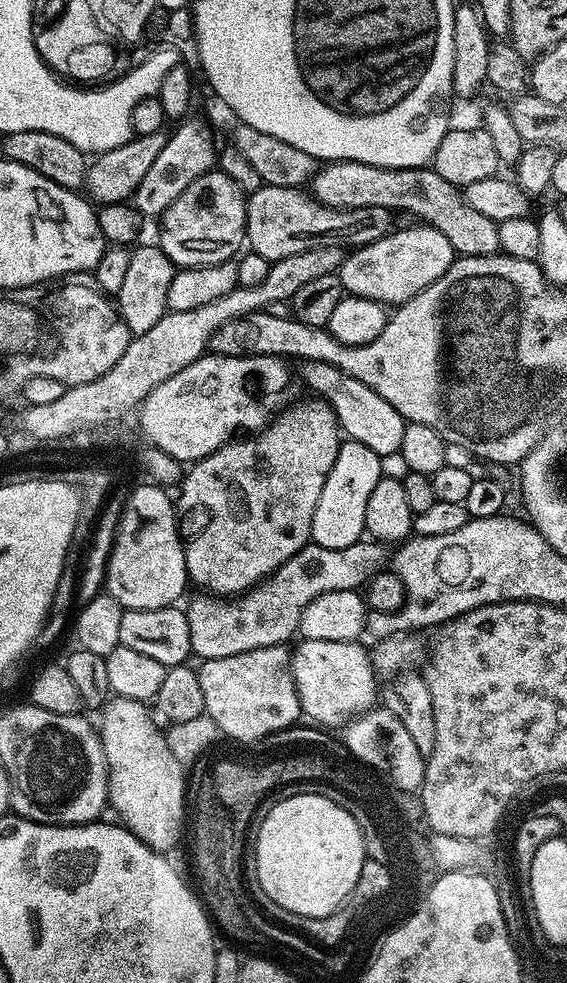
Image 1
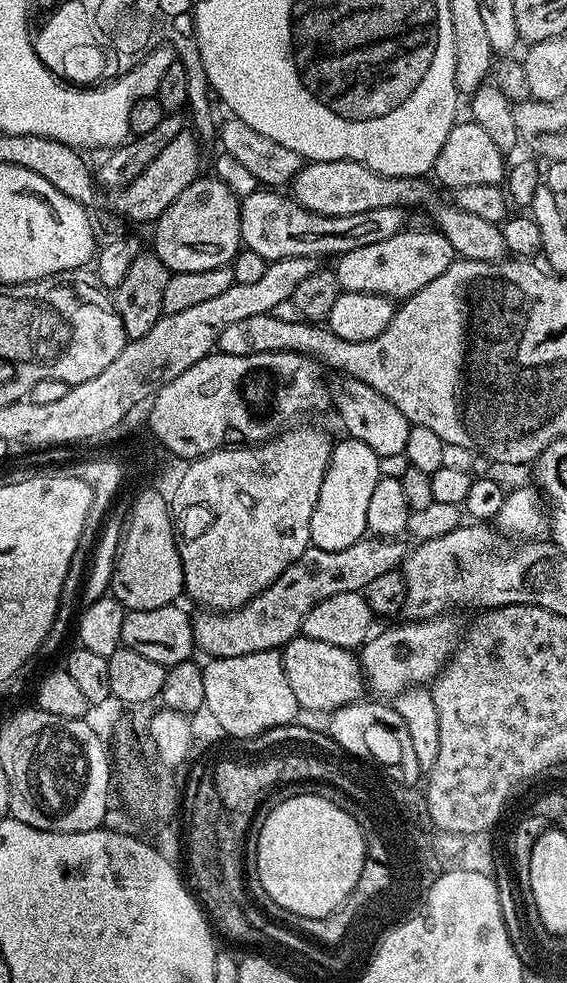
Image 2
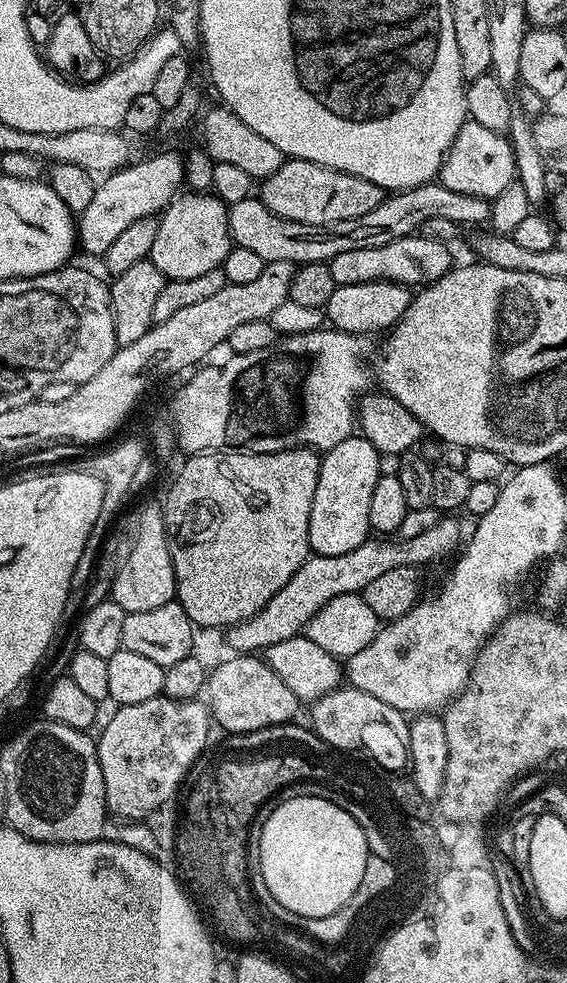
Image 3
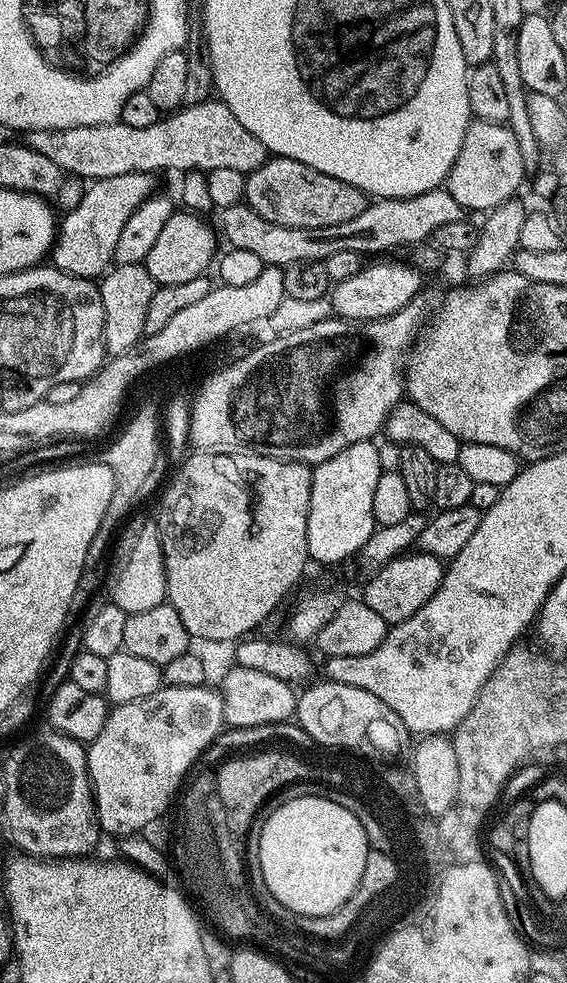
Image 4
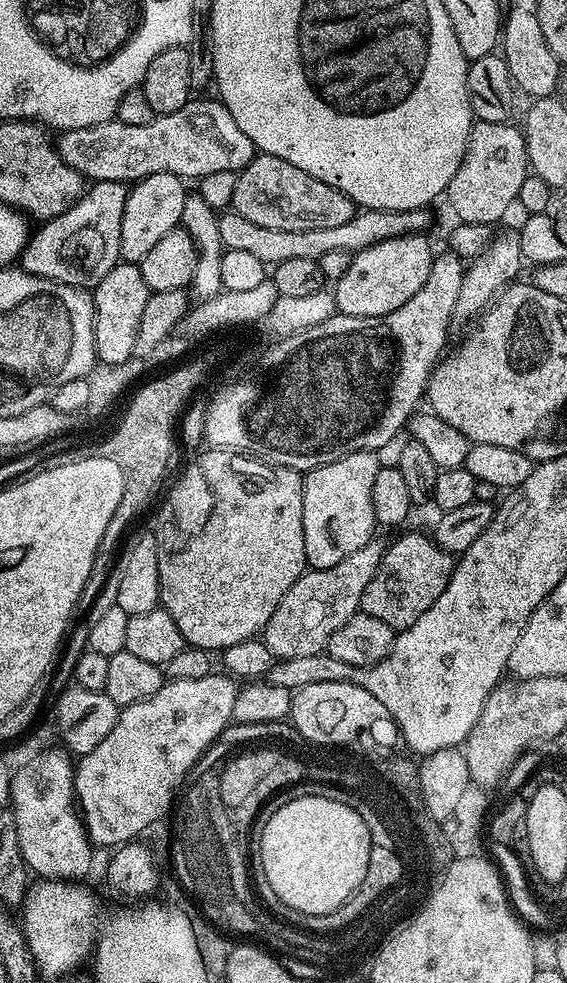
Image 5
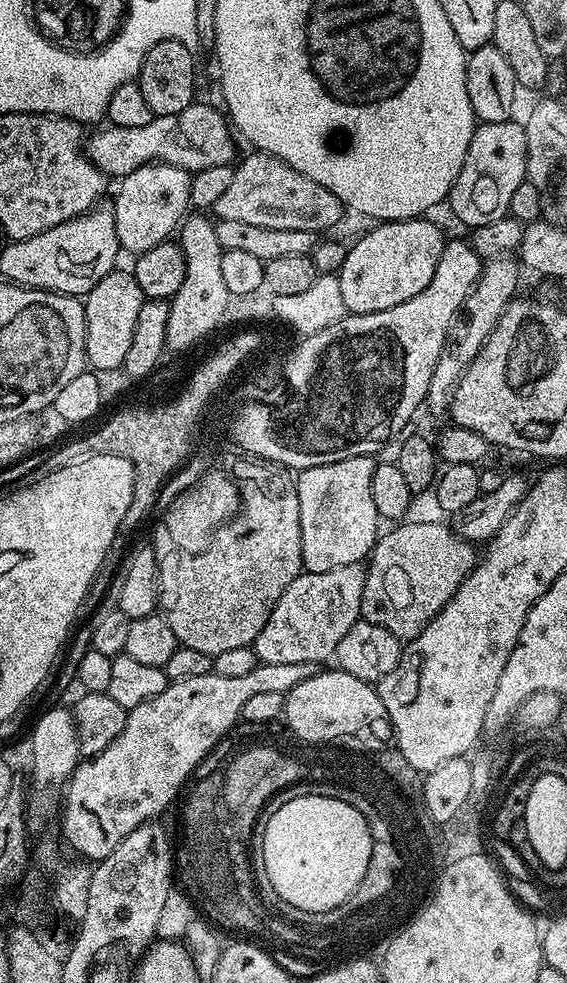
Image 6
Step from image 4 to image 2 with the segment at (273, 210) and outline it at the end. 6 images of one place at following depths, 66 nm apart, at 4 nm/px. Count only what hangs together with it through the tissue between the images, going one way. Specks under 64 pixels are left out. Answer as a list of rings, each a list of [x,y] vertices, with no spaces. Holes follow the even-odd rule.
[[[318,160],[305,163],[299,174],[293,178],[290,185],[292,199],[298,201],[306,210],[323,216],[349,216],[350,214],[366,214],[366,210],[382,210],[382,206],[391,208],[424,208],[436,200],[437,189],[431,179],[423,176],[387,176],[378,174],[353,160]]]

